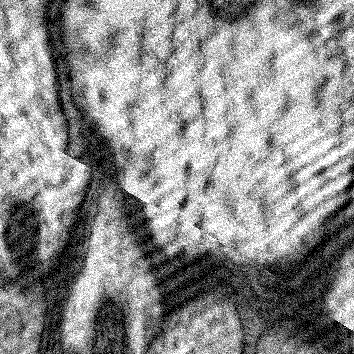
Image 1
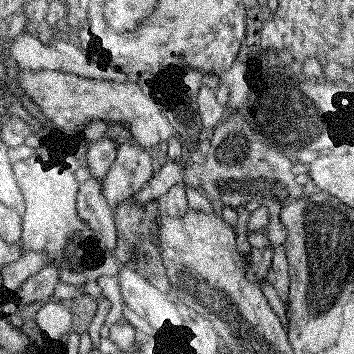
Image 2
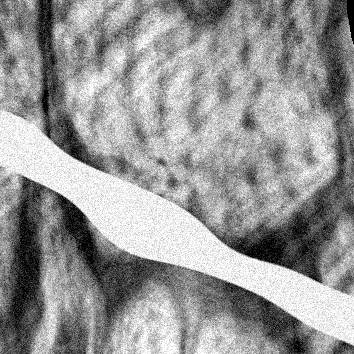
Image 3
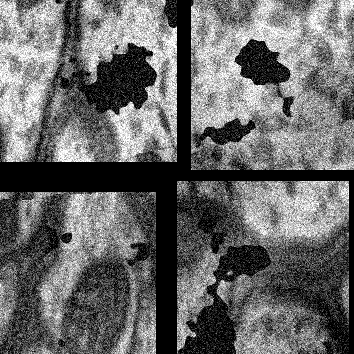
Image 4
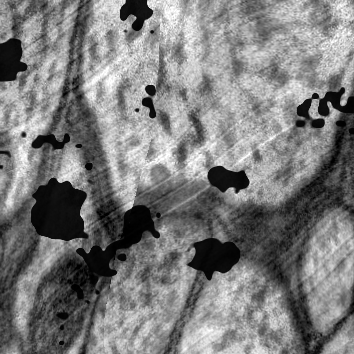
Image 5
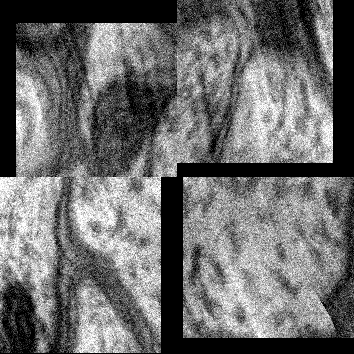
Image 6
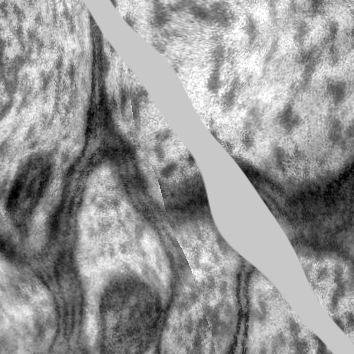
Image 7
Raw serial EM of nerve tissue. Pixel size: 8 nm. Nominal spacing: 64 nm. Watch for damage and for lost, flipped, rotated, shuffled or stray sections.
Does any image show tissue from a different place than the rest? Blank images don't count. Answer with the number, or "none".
2

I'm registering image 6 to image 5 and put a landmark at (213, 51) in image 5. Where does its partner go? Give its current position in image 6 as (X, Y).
(239, 210)

